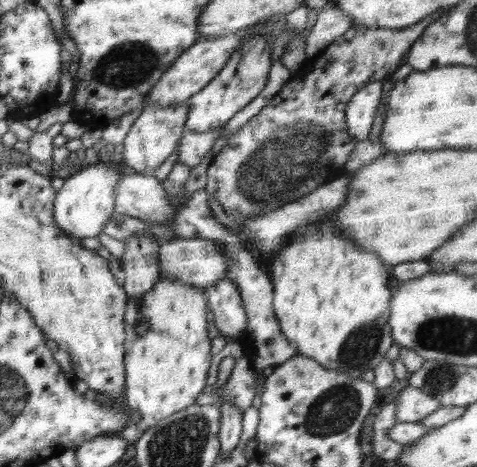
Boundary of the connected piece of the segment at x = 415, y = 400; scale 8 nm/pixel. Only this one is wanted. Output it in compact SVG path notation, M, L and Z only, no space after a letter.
M409 385L398 394L396 420L399 422L420 422L440 406L440 402L436 400L435 396L428 395Z

